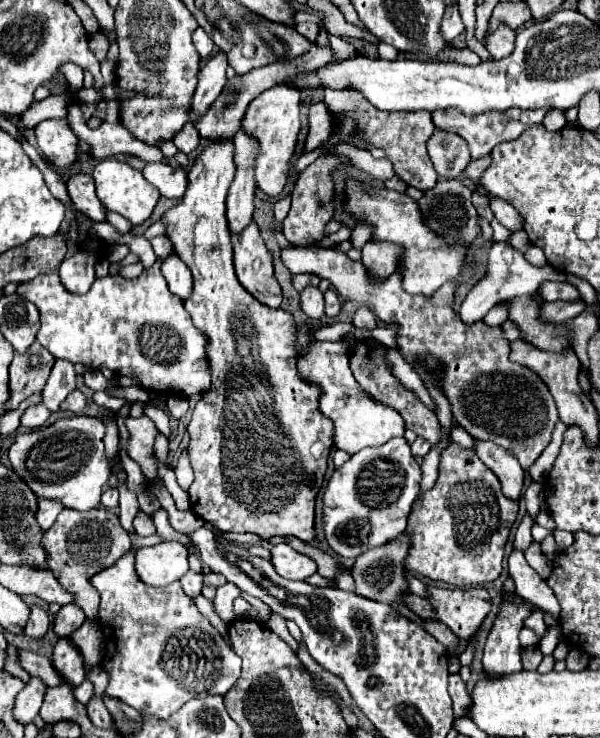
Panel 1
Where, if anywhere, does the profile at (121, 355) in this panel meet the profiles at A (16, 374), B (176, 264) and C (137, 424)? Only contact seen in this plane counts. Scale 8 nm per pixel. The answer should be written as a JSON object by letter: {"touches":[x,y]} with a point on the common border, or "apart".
{"A":{"touches":[46,349]},"B":{"touches":[167,283]},"C":"apart"}

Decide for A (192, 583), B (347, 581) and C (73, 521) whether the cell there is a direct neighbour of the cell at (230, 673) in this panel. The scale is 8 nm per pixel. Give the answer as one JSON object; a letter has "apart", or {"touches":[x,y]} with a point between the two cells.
{"A":{"touches":[184,591]},"B":"apart","C":{"touches":[94,586]}}

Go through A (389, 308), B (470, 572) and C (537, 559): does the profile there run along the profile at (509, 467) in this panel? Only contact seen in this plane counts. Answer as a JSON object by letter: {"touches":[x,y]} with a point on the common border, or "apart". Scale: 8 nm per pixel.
{"A":{"touches":[504,450]},"B":{"touches":[496,476]},"C":"apart"}

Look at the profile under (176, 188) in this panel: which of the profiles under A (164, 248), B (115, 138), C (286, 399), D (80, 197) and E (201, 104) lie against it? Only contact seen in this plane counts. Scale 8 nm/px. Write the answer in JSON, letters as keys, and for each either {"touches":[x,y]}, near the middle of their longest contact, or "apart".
{"A":"apart","B":{"touches":[156,161]},"C":{"touches":[186,188]},"D":"apart","E":"apart"}

